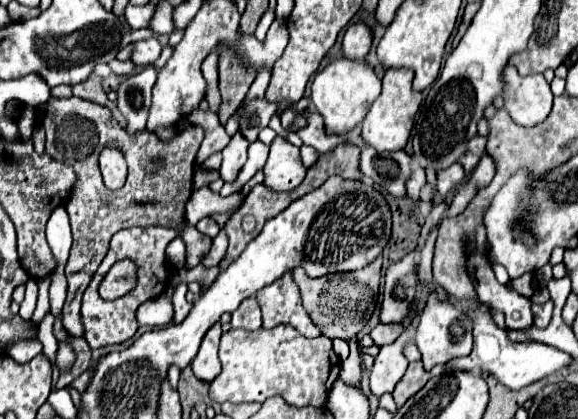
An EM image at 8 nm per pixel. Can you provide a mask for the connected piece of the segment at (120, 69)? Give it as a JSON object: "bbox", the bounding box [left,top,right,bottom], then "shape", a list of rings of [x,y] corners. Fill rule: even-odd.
{"bbox":[109,59,137,75],"shape":[[[113,59],[109,65],[111,65],[111,71],[115,71],[117,75],[131,75],[137,69],[137,65],[131,59],[127,59],[127,61]]]}

